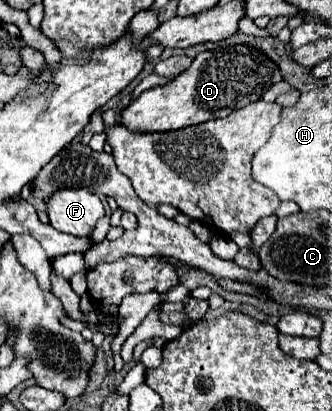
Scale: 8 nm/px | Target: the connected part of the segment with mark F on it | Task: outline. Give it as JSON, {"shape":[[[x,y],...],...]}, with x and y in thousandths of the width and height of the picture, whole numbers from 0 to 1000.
{"shape":[[[205,457],[139,491],[151,545],[199,569],[271,574],[289,540],[319,521],[301,482],[259,457]]]}

